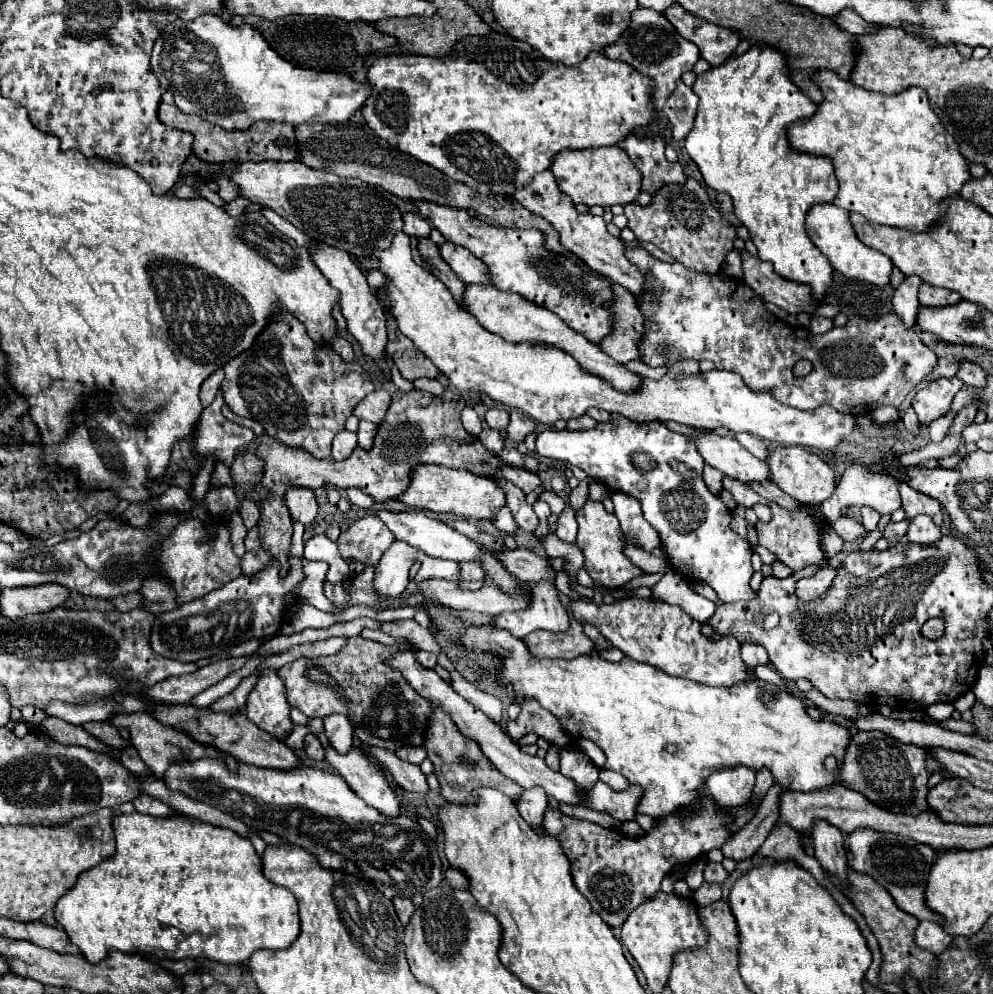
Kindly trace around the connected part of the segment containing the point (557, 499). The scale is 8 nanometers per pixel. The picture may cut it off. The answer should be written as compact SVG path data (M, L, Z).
M546 490L539 496L539 500L545 501L549 504L551 512L557 516L559 516L563 511L565 511L565 507L567 507L567 501L563 499L563 497L558 496L552 490Z

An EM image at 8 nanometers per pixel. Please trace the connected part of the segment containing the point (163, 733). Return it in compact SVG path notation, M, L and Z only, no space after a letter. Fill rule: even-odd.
M121 713L121 715L115 715L115 717L111 719L111 725L129 729L133 747L137 749L137 753L139 753L139 757L145 761L145 765L155 773L155 777L163 777L165 767L169 767L169 765L173 763L173 759L189 759L189 761L195 761L195 759L201 759L201 757L219 757L219 759L225 759L225 763L227 763L227 767L229 767L231 771L233 771L233 767L237 767L237 761L235 761L233 757L219 755L213 747L195 743L187 733L183 733L183 731L179 731L179 729L173 729L173 727L161 725L161 723L155 721L149 713L131 713L131 715L123 715L123 713Z

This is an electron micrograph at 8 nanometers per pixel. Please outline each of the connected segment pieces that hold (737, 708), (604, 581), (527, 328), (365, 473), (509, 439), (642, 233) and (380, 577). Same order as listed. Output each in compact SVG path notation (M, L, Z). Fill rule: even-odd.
M495 625L467 627L457 645L473 653L489 653L499 659L497 685L507 687L509 683L515 689L515 695L521 701L535 699L543 709L553 713L561 723L563 731L571 737L591 739L607 757L603 769L621 773L629 783L643 789L637 813L649 815L653 819L665 817L685 803L697 799L697 791L703 789L705 779L719 769L747 765L755 771L767 767L775 775L775 783L791 791L813 791L821 787L831 787L839 777L839 771L827 771L823 761L829 755L839 759L839 765L845 755L845 747L851 741L847 727L831 721L813 721L805 713L805 703L791 693L781 691L779 687L767 681L745 681L731 687L709 687L691 679L673 677L665 671L649 665L637 663L629 657L623 657L619 663L605 661L595 655L579 655L575 659L537 659L529 653L523 639L511 635L505 629Z
M587 501L583 505L583 509L579 509L577 513L577 523L579 523L579 533L577 533L577 545L585 555L585 569L587 573L593 577L593 581L597 585L605 585L605 587L621 587L625 583L629 583L633 577L643 575L643 571L639 567L635 567L623 553L621 547L625 543L625 537L621 535L621 527L617 523L617 517L614 513L605 511L601 501Z
M473 283L473 285L465 287L463 307L487 331L497 333L511 343L539 341L539 343L553 345L561 351L567 351L569 355L573 355L579 361L581 367L585 367L585 371L599 375L601 379L605 379L607 383L611 383L619 391L633 391L641 383L641 379L637 375L633 375L625 365L609 359L609 355L605 355L599 345L589 343L583 335L577 335L571 327L565 327L565 323L561 323L561 319L557 319L557 315L553 315L551 311L545 311L543 307L537 307L535 303L529 303L525 297L521 297L513 291L501 291L501 289L495 289L493 285L475 285Z
M409 391L409 393L393 393L391 397L391 405L387 409L387 415L383 419L383 423L379 423L377 435L373 439L373 447L369 451L355 447L355 451L351 453L349 459L345 461L327 461L327 459L315 459L313 455L309 455L303 449L289 449L281 443L277 443L275 439L271 439L269 435L261 435L257 437L257 457L261 457L265 461L265 471L263 471L263 481L261 485L269 489L269 497L263 501L261 505L261 519L259 519L259 535L261 535L261 545L263 549L271 551L271 555L283 565L285 573L285 565L287 565L287 555L289 555L289 543L291 543L291 517L289 511L285 507L285 491L289 487L309 487L309 489L317 489L323 485L333 485L333 487L341 487L341 489L361 489L363 493L371 495L375 503L383 503L389 499L397 499L397 495L401 495L401 491L405 491L405 487L409 487L409 471L417 465L417 463L433 463L433 465L443 465L443 467L453 467L453 469L465 469L471 471L475 475L483 475L483 477L491 477L491 479L505 479L511 481L513 485L517 485L523 493L533 491L537 485L541 485L541 479L537 477L537 473L531 473L523 467L507 467L507 463L503 463L495 453L487 451L483 445L477 445L477 439L467 433L461 425L461 411L465 407L465 399L459 393L453 391L445 391L443 395L431 395L427 391Z
M511 411L511 421L507 425L507 431L505 431L505 447L507 449L513 449L517 447L519 443L523 443L523 439L535 429L535 423L533 419L529 419L527 415L521 415L517 411Z
M687 177L685 183L667 183L653 195L649 205L625 205L625 217L639 241L653 243L685 267L707 275L719 273L725 255L733 251L733 241L737 239L737 229L721 217L709 191L693 177Z
M395 541L375 567L375 591L383 597L399 597L405 591L405 561L415 561L415 555L421 555L421 551Z

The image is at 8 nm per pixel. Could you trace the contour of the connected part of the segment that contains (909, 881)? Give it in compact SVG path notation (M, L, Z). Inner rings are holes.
M857 829L857 831L849 833L845 837L845 849L847 849L849 867L877 879L877 883L881 883L891 893L897 907L901 907L909 915L917 917L919 921L925 919L925 921L943 923L943 917L933 913L925 903L927 877L929 877L931 865L937 857L935 849L931 849L929 845L917 843L913 839L907 839L903 835L893 835L893 833L873 831L873 829Z

